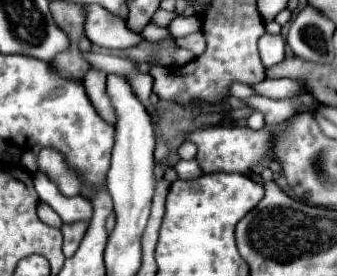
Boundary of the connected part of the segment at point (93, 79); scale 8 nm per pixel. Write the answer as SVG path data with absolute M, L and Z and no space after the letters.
M89 68L83 76L83 86L87 90L89 100L97 108L97 112L111 124L115 124L115 114L111 114L111 100L107 98L105 84L103 84L103 72L97 68Z

